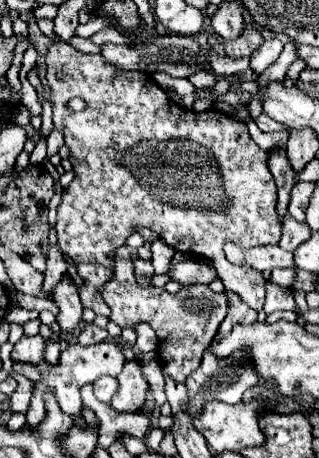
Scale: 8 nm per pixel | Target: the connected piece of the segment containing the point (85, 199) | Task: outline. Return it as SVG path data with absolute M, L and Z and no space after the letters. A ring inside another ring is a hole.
M57 42L49 46L49 96L53 102L53 122L55 128L61 130L65 134L65 146L69 146L71 150L71 164L73 164L73 172L75 178L71 180L69 188L63 192L63 200L57 208L57 238L59 238L59 248L65 252L65 256L69 260L73 260L75 264L101 264L105 268L113 268L113 260L115 260L115 248L123 246L125 240L135 232L135 226L145 226L151 228L167 246L171 246L177 252L185 252L185 254L197 254L197 256L207 256L209 260L213 260L215 268L219 270L219 278L225 284L225 290L233 290L237 292L247 304L251 304L255 310L261 310L265 304L265 280L257 270L251 268L239 268L227 262L225 254L223 254L223 244L225 242L233 242L241 248L255 248L255 246L267 246L267 244L277 244L281 238L281 216L277 214L275 206L277 206L277 186L273 182L273 176L267 168L267 152L261 150L249 136L249 130L245 124L235 122L233 118L229 118L227 114L211 108L205 112L195 112L195 110L187 110L177 106L169 94L165 90L161 90L151 76L147 78L145 72L139 70L121 70L109 62L103 60L101 54L83 54L77 48L73 48L67 42ZM71 98L83 98L85 100L85 108L81 112L69 112L65 108L67 100Z

